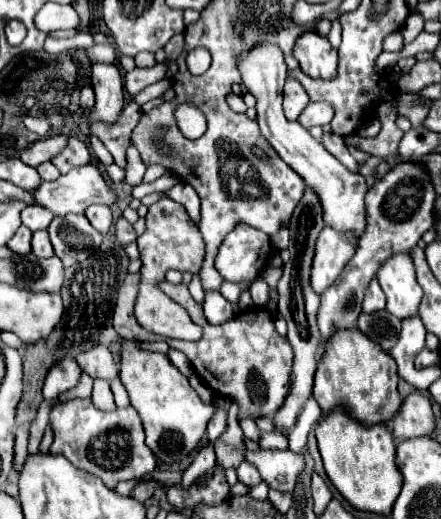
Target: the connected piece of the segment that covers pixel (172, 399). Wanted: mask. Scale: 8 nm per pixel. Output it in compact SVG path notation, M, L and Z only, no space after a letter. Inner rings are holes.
M122 340L120 344L120 380L130 396L132 408L138 412L148 448L162 462L180 462L198 448L206 434L206 424L214 414L214 406L202 404L188 378L178 372L168 356L140 348L138 340Z

